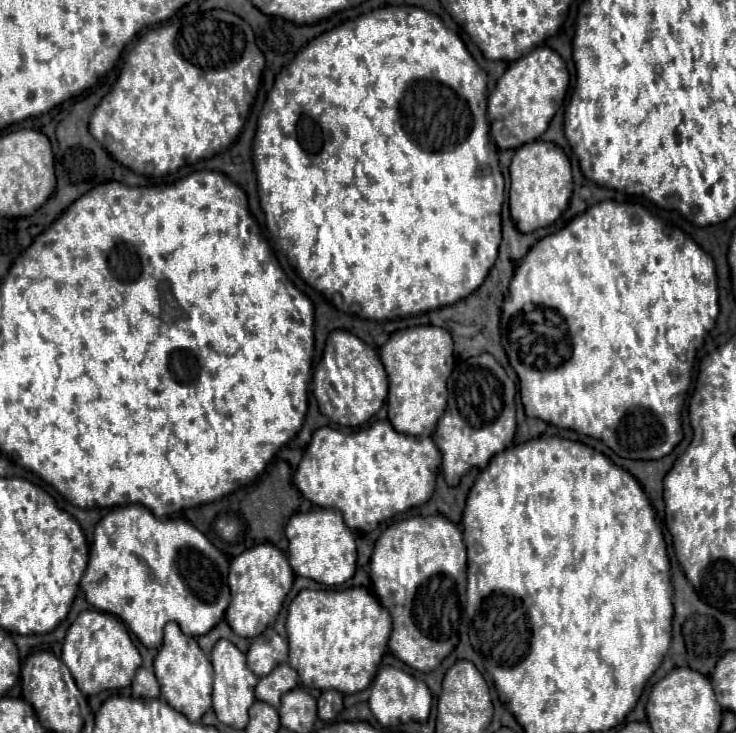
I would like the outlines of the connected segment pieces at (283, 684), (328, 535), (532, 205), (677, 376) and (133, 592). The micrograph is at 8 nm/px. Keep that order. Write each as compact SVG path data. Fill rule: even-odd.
M284 663L266 677L260 677L256 685L256 699L278 709L282 695L292 691L296 685L298 685L298 673L288 663Z
M312 509L310 513L296 513L286 525L288 561L296 575L314 579L322 585L342 585L356 571L356 541L352 531L344 525L342 513L336 509Z
M532 141L522 145L510 163L510 215L518 231L532 233L534 229L548 227L568 207L572 195L572 171L568 157L554 143Z
M602 201L602 203L592 205L592 207L590 207L588 211L584 211L582 215L574 217L562 231L552 233L552 235L540 239L540 241L528 251L528 255L524 257L524 261L522 261L520 267L516 269L516 273L514 273L514 277L512 277L512 283L510 283L508 297L504 299L504 305L502 305L502 329L500 329L500 331L502 331L502 347L506 349L506 353L508 353L508 361L510 361L512 369L516 371L516 375L518 375L518 379L520 379L520 399L522 399L522 405L524 405L528 417L538 417L538 419L542 419L542 421L546 421L546 423L552 423L554 427L560 427L560 429L572 429L572 431L576 431L576 433L594 437L594 439L602 441L606 447L610 447L618 457L634 459L634 461L654 461L654 459L662 459L662 457L666 457L666 455L668 455L668 453L670 453L670 451L684 439L682 423L680 423L680 411L682 411L682 405L684 405L684 399L686 399L686 393L688 393L688 387L690 387L692 361L695 361L693 359L696 357L697 349L704 344L703 342L706 333L714 327L716 317L718 317L718 285L716 285L716 269L714 269L714 261L712 261L712 257L710 257L706 251L702 251L702 249L700 249L700 247L698 247L686 233L682 233L678 227L668 227L668 225L666 225L660 218L652 213L650 215L642 205L616 203L616 201ZM532 305L534 305L534 309L540 309L542 313L548 311L548 315L544 315L544 321L542 321L544 327L538 327L538 329L536 329L536 323L534 323L534 329L532 329L530 325L528 325L526 329L522 329L522 325L526 325L526 323L516 323L516 325L514 325L514 317L528 313Z
M122 505L122 507L116 507L114 511L110 511L98 525L96 525L96 531L94 531L93 541L90 546L89 560L86 567L86 573L80 581L80 587L88 599L90 605L94 605L98 611L104 611L104 613L110 613L110 615L116 615L118 619L122 619L126 623L126 627L140 639L140 643L144 647L154 647L158 649L162 645L162 639L164 639L164 625L168 621L176 621L182 629L184 635L190 635L190 637L200 637L200 635L206 635L214 625L218 625L222 619L224 619L224 613L228 609L228 603L230 603L230 589L228 589L228 559L224 557L222 551L218 551L206 537L204 533L200 533L190 521L186 519L158 519L152 515L150 509L146 509L144 505Z

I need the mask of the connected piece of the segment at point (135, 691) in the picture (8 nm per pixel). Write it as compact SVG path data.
M140 667L132 681L132 695L138 699L154 699L160 697L160 687L152 669Z

